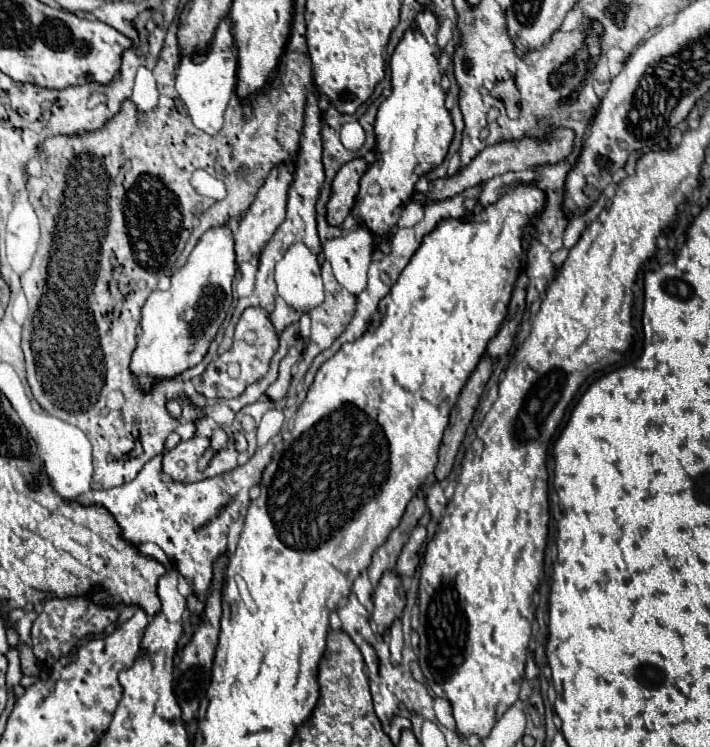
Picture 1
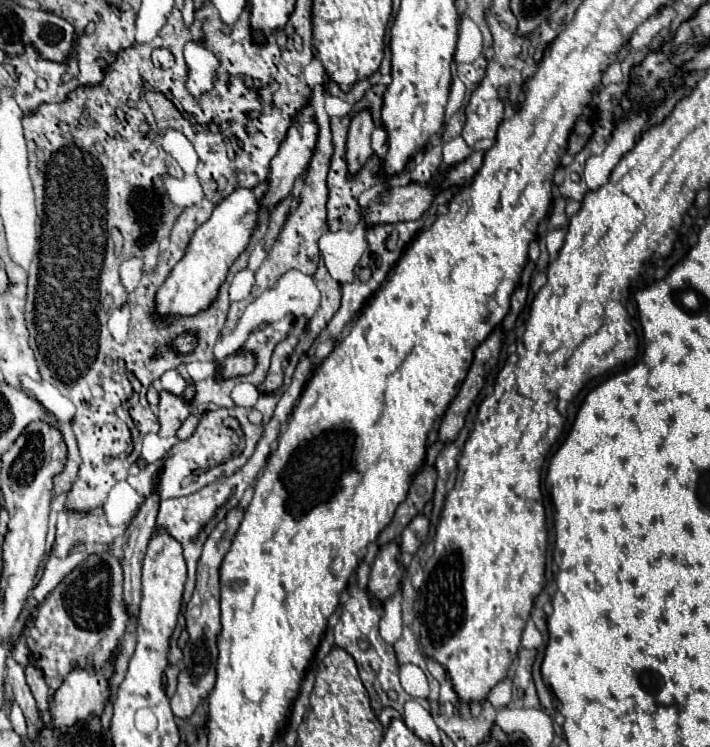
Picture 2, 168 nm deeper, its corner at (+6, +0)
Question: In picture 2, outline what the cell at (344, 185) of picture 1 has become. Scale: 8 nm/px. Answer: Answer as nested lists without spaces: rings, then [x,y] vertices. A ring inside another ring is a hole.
[[[363,111],[357,117],[353,117],[347,137],[347,169],[349,175],[355,175],[363,165],[371,159],[371,131],[375,129],[371,121],[371,113]]]

